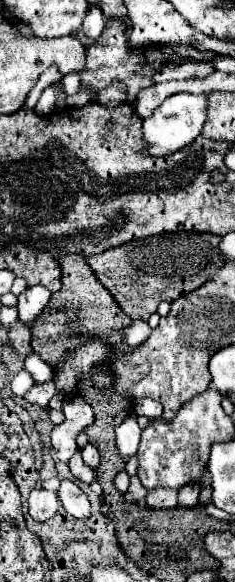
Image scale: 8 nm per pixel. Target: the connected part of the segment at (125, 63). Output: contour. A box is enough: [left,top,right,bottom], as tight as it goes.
[80,21,214,105]

